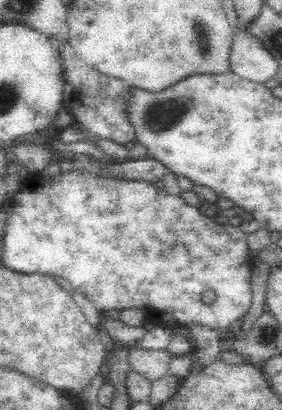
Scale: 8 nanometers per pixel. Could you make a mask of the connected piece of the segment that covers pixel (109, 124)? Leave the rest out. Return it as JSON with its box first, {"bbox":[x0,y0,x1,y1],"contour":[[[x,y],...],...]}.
{"bbox":[60,46,136,145],"contour":[[[60,46],[60,55],[66,63],[64,78],[64,106],[84,121],[90,132],[97,137],[113,140],[121,145],[131,145],[136,141],[135,128],[126,120],[121,107],[121,100],[129,89],[124,81],[106,76],[100,71],[82,63],[70,46]]]}

